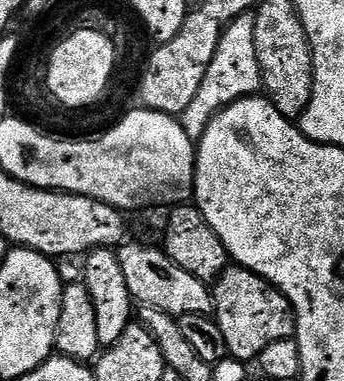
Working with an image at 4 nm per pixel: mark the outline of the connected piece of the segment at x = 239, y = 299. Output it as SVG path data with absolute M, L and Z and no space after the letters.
M231 265L212 284L212 312L228 341L229 358L254 361L272 341L291 338L295 334L294 308L266 279L246 267Z

